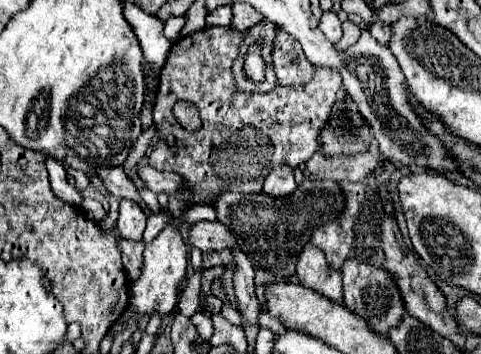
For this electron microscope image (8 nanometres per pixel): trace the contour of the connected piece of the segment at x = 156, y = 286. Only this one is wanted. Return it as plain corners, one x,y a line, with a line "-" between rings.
167,223
165,229
145,247
143,253
143,265
141,265
141,277
129,285
129,303
137,317
137,321
145,313
159,313
171,315
177,307
177,285
187,273
187,247
185,241
177,229
175,223

